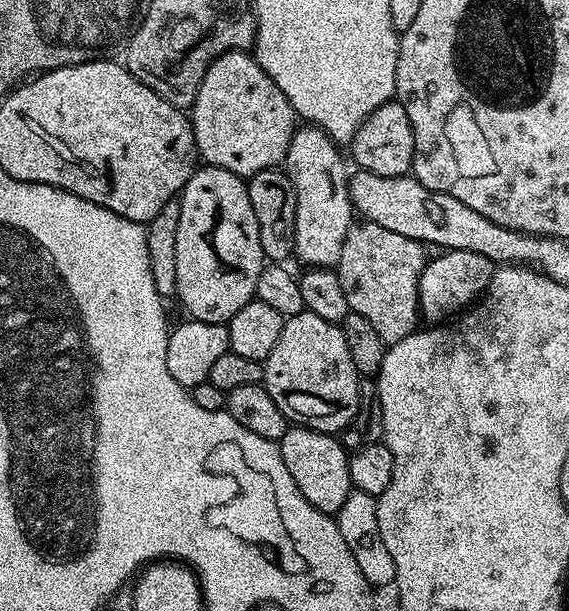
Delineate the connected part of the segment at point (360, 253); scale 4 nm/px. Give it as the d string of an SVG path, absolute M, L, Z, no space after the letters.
M360 220L346 232L342 256L334 267L342 292L346 292L346 304L351 313L367 320L386 344L410 336L417 329L416 321L421 321L419 282L426 263L424 250L410 236L390 232L377 222Z

